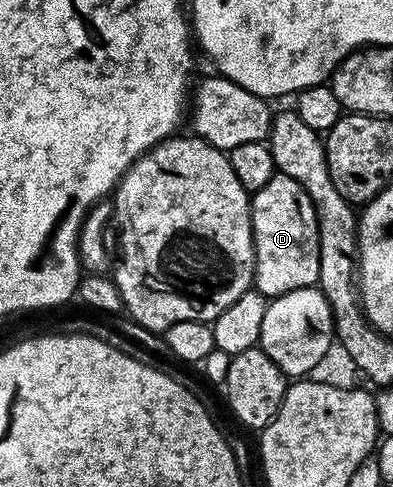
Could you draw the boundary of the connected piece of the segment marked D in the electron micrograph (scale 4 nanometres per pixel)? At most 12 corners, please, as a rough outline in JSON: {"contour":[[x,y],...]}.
{"contour":[[277,174],[250,203],[254,287],[313,287],[318,222],[304,187]]}

